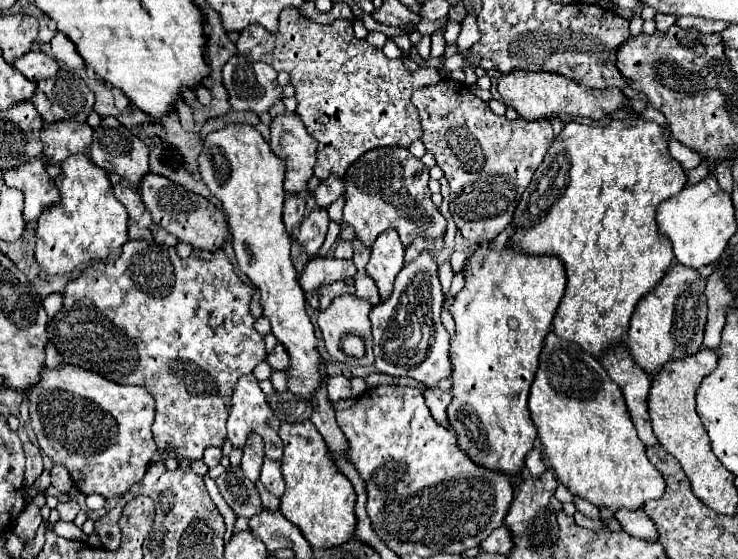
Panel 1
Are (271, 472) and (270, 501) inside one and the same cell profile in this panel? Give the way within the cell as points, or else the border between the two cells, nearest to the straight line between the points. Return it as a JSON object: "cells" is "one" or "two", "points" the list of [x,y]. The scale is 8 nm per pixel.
{"cells":"two","points":[[259,479],[264,483],[264,486],[266,487],[266,490],[268,490],[269,493],[274,494],[274,496],[277,496],[280,499]]}

